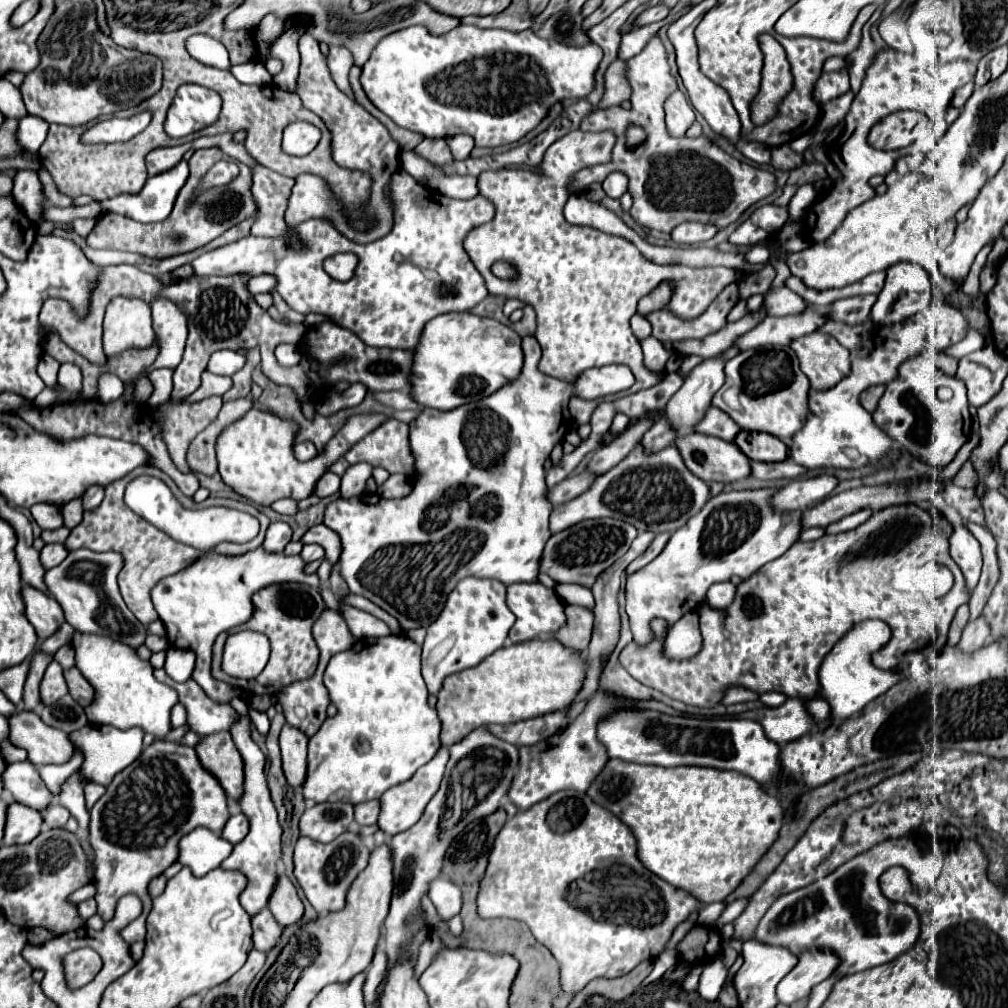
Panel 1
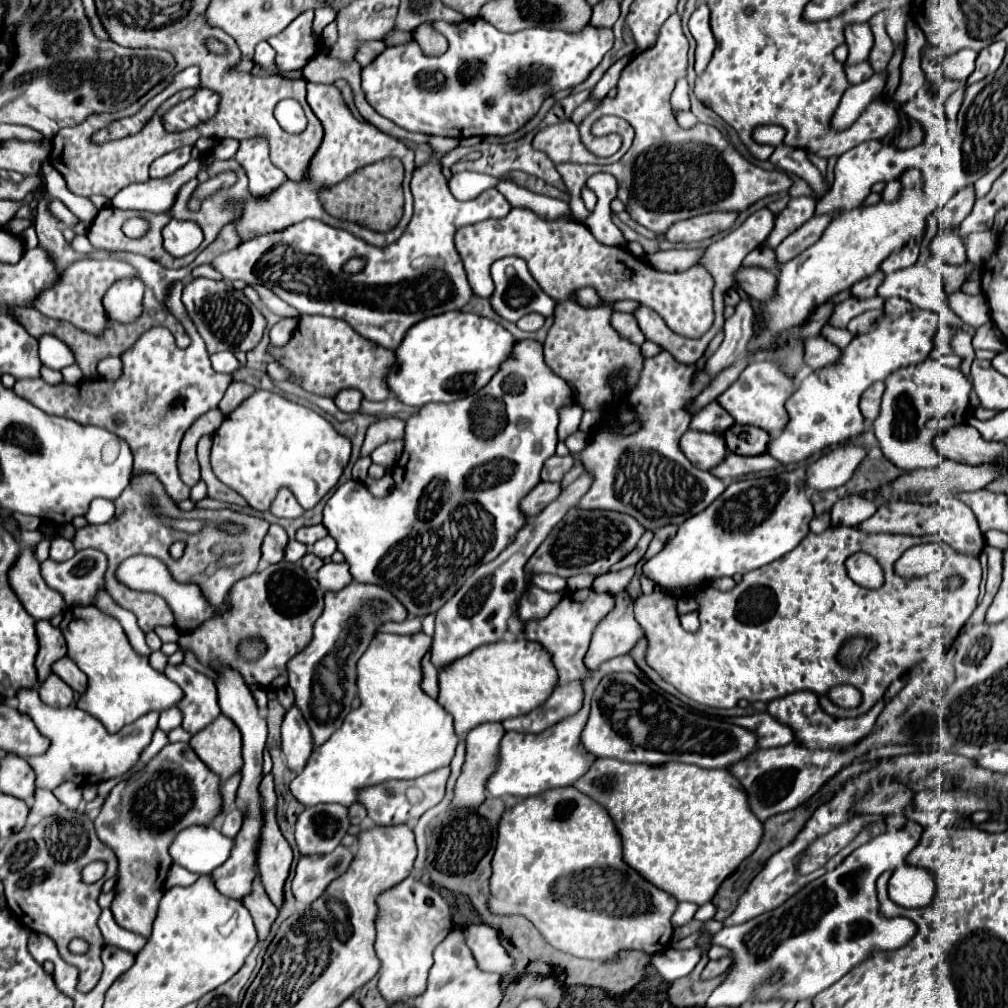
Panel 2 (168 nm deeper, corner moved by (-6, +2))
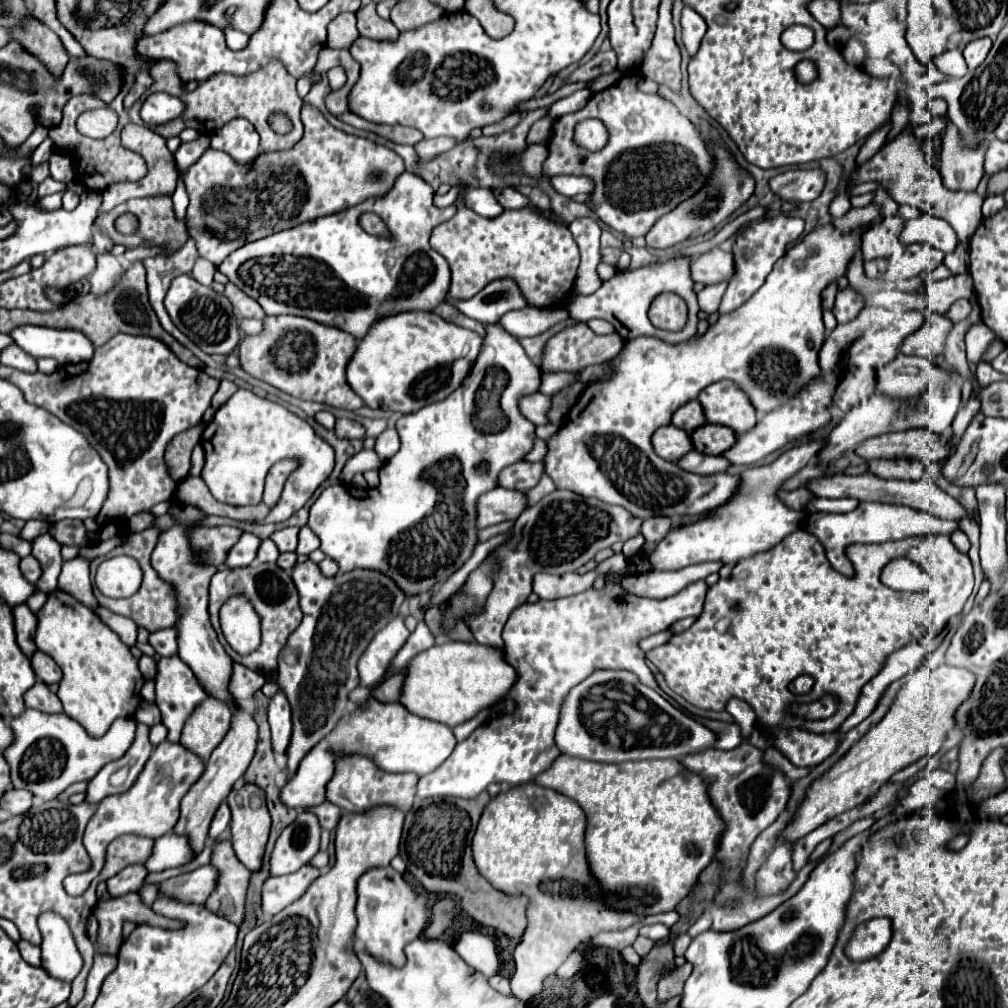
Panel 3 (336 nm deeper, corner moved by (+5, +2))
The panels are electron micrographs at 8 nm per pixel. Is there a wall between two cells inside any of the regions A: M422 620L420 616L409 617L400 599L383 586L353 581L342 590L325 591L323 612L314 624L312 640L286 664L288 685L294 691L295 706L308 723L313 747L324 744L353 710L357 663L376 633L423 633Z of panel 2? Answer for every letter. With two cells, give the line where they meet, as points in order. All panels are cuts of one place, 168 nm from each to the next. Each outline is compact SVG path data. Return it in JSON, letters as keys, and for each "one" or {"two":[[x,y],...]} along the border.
{"A":{"two":[[408,617],[401,621],[388,621],[378,629],[379,631]]}}

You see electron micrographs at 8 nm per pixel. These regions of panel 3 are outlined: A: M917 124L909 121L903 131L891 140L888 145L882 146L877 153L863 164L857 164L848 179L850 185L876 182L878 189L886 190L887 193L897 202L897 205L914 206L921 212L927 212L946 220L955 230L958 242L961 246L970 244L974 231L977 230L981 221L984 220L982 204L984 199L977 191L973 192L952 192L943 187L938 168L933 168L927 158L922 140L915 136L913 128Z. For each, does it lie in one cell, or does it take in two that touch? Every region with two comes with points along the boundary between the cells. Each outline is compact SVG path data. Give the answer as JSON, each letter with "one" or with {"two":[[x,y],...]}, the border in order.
{"A":"one"}

